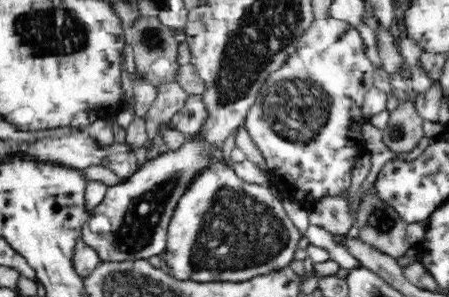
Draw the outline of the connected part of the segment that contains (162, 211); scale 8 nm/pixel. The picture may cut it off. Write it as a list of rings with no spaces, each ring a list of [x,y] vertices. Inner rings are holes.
[[[191,135],[179,151],[167,151],[148,160],[126,181],[108,187],[102,201],[88,210],[88,218],[81,229],[83,243],[95,249],[100,262],[147,260],[162,254],[166,249],[169,220],[176,201],[193,176],[206,166],[209,152],[212,149],[198,135]]]

